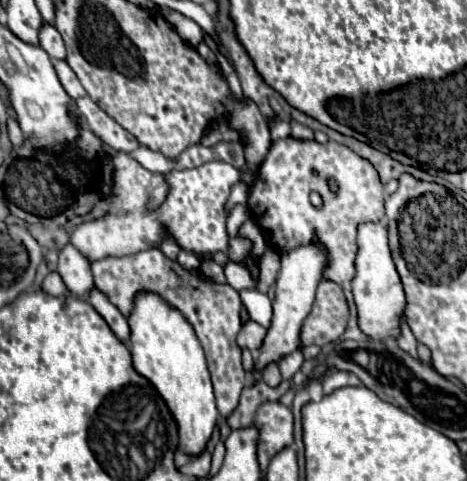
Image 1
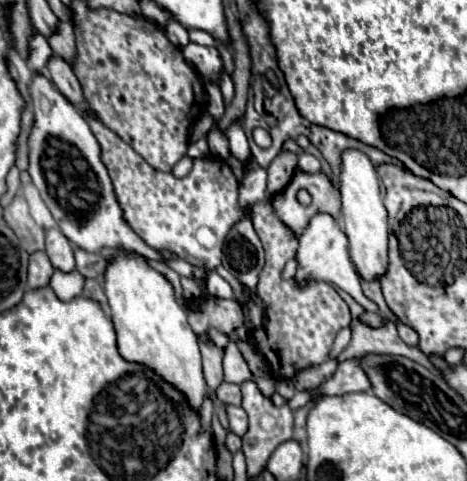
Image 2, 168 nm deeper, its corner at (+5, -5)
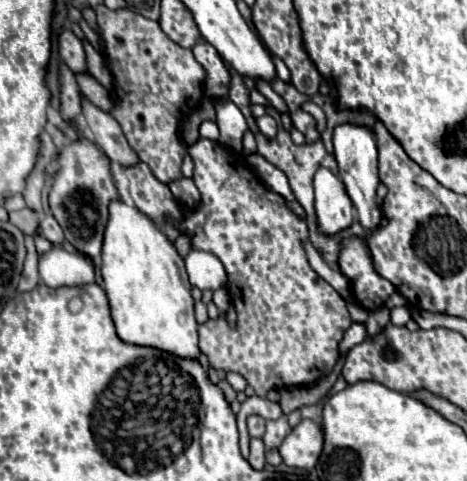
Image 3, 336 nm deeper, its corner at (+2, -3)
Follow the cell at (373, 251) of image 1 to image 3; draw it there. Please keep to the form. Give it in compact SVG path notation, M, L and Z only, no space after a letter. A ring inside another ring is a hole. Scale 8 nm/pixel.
M338 124L334 128L334 156L338 160L340 176L346 184L346 192L358 212L358 220L364 226L364 230L374 230L380 224L380 208L376 198L376 186L380 184L378 178L378 152L376 152L376 140L368 126L356 126L356 124Z

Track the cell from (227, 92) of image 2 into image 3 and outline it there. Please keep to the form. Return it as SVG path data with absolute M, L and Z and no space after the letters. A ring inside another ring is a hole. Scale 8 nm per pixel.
M230 100L216 102L216 124L220 128L220 144L226 146L234 154L242 154L242 136L248 130L246 118L240 112L238 106L234 106Z

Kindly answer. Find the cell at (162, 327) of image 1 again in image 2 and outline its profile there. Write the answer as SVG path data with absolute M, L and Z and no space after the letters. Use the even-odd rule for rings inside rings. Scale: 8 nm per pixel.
M115 256L105 270L103 288L117 332L119 354L127 362L143 364L153 372L159 372L167 384L179 388L179 392L187 396L187 404L199 414L207 394L199 342L187 324L185 310L173 296L169 280L153 270L143 256Z

